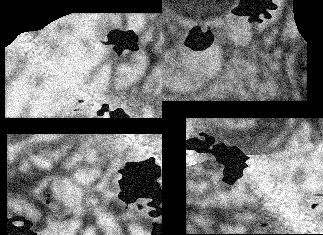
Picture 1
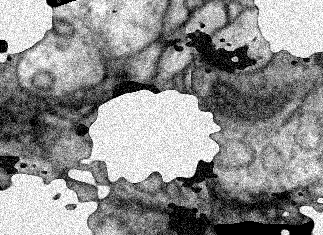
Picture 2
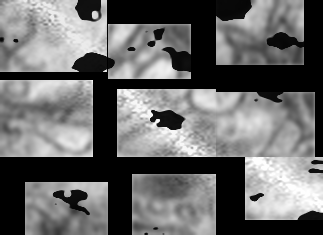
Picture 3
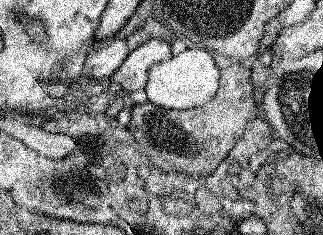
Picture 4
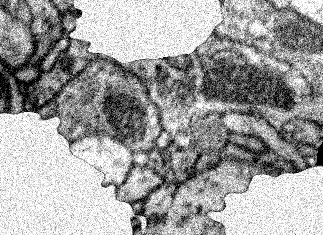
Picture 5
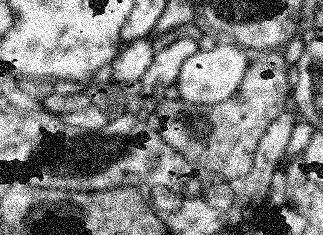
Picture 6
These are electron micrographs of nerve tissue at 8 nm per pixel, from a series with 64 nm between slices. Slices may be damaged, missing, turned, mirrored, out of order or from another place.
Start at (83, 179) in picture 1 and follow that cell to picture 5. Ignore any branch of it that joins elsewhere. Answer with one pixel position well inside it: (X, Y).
(234, 122)

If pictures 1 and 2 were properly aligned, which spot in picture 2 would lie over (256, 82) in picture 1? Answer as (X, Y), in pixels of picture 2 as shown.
(314, 64)

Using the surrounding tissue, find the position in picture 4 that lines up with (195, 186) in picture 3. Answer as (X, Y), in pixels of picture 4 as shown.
(110, 161)

